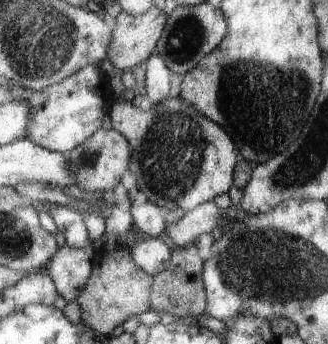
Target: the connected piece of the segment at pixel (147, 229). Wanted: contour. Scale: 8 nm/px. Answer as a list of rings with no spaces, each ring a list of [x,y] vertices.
[[[138,197],[130,203],[128,211],[132,216],[132,227],[140,237],[163,237],[166,223],[162,208],[149,203],[143,197]]]

